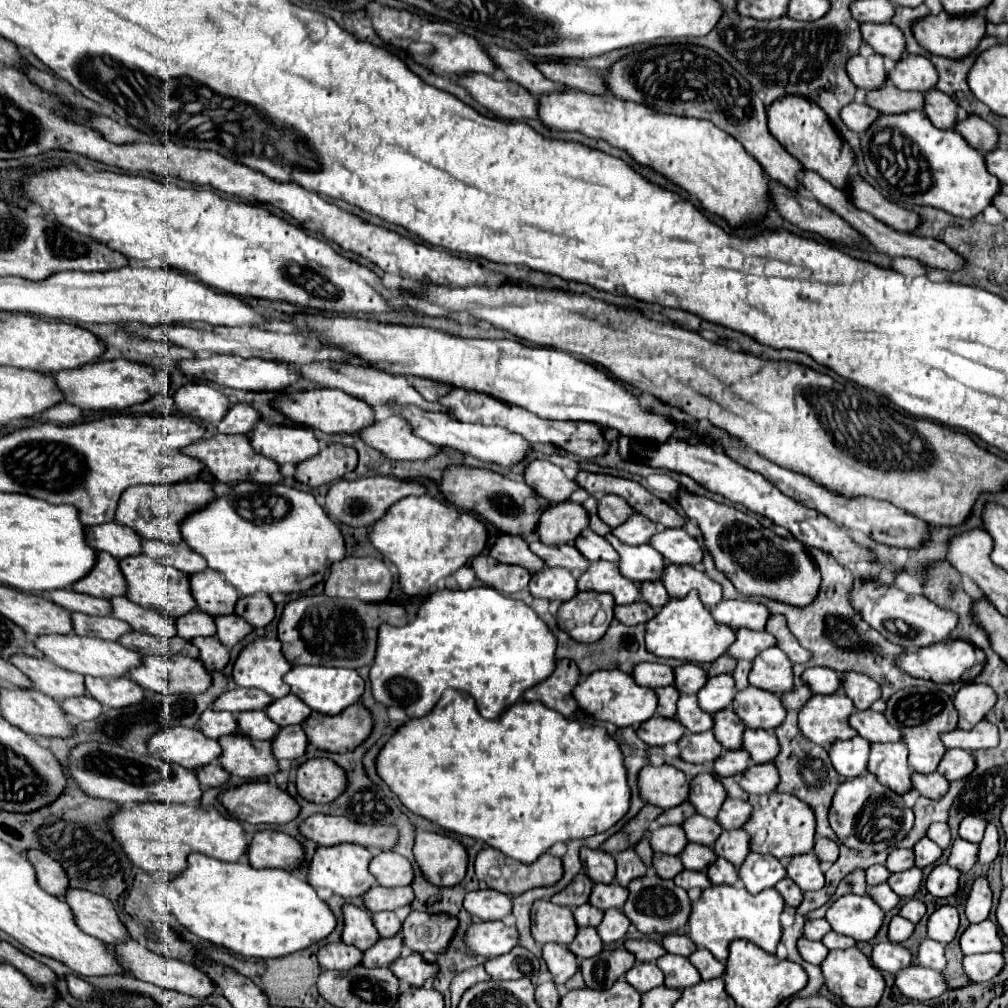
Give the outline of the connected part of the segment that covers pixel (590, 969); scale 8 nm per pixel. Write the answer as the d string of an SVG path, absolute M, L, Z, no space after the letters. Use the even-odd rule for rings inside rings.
M625 948L603 950L593 958L581 962L581 972L589 988L611 988L635 964L635 956Z

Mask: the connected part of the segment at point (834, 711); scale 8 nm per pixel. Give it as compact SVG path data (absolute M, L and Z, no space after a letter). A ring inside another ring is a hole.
M813 694L799 710L799 730L813 744L827 748L833 740L849 740L857 736L847 724L847 716L853 712L851 698L843 694Z

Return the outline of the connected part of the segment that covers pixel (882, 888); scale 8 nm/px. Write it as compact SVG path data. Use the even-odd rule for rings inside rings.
M877 884L877 886L869 886L867 894L885 910L889 912L891 908L895 908L899 904L899 896L889 888L889 884Z

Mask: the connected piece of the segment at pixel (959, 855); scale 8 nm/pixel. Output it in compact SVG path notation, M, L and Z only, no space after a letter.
M955 838L947 864L961 870L961 872L969 872L971 866L977 862L975 852L977 852L977 844L971 844L963 838Z

